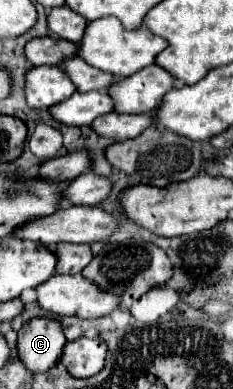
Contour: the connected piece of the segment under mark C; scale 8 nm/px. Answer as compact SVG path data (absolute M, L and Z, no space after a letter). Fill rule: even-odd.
M34 318L26 322L18 332L18 352L20 360L28 370L44 372L52 368L66 344L60 320L54 318Z

